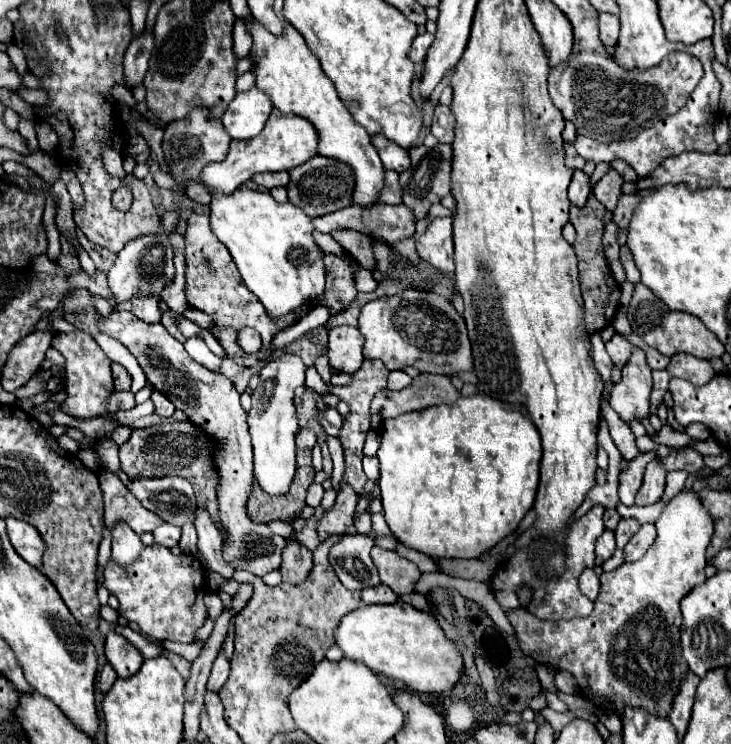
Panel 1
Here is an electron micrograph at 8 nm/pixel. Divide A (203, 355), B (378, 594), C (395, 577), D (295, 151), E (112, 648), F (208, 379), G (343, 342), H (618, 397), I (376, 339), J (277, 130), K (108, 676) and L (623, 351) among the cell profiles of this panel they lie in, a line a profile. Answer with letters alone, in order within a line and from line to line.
A
B
C
D J
E
F
G
H
I
K
L

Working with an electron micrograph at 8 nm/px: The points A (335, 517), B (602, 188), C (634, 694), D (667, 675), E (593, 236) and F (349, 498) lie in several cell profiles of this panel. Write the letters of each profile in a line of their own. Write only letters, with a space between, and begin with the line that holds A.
A F
B
C D
E

